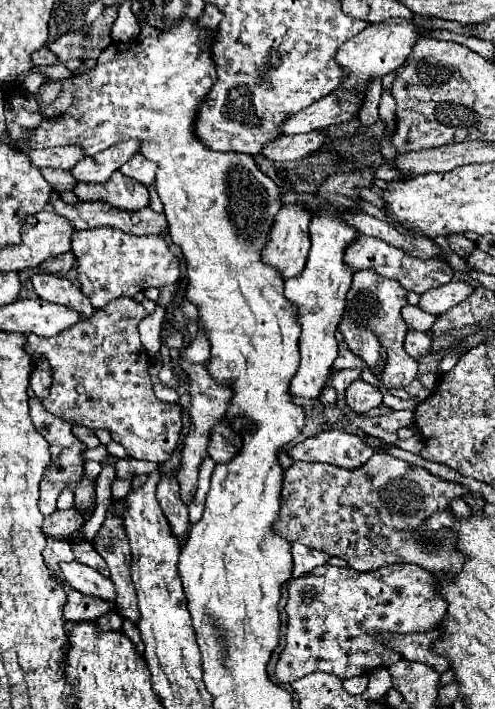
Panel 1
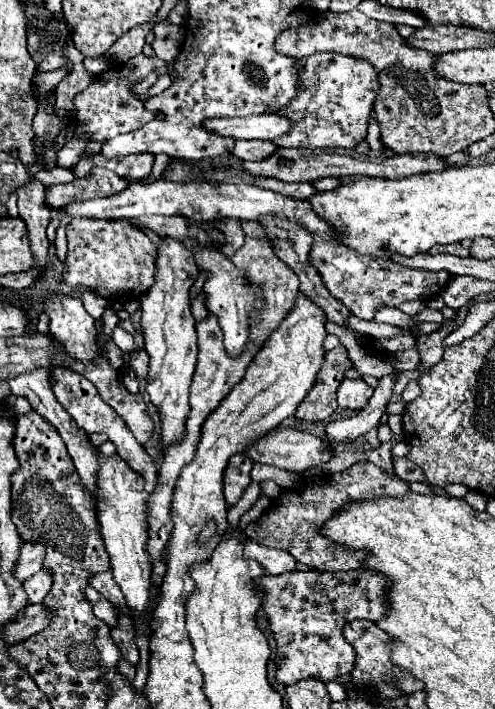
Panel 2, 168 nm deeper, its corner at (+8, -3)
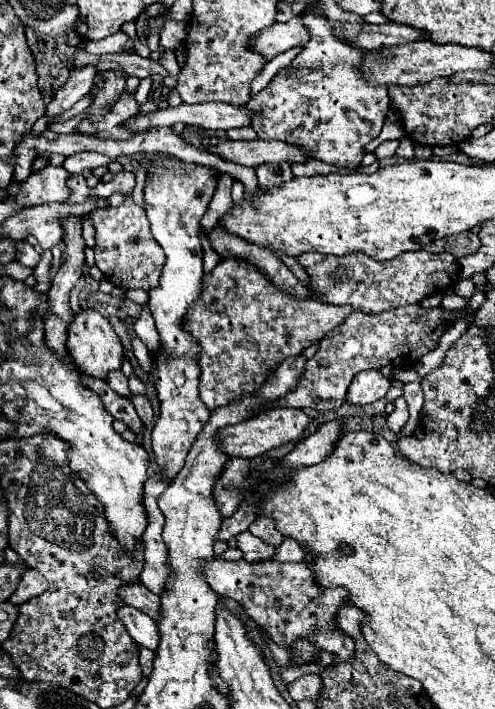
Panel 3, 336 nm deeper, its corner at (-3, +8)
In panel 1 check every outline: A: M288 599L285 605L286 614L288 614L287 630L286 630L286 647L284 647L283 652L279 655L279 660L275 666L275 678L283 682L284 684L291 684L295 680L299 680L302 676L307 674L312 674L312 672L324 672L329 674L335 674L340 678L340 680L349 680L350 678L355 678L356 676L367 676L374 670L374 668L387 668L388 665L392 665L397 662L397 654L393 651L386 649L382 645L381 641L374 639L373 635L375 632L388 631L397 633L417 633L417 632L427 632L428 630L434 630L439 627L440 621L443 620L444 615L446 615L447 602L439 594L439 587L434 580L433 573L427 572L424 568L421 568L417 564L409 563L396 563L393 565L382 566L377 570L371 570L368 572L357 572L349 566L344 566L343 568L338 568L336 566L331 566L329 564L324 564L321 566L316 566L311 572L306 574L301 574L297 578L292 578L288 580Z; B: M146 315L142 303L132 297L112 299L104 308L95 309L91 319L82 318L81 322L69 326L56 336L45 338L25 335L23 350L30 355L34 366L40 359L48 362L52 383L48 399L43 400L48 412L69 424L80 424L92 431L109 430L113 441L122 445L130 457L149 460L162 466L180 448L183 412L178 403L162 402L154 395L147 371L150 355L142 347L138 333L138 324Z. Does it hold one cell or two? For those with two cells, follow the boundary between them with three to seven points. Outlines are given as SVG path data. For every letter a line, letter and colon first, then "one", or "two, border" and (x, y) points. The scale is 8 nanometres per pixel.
A: one
B: one

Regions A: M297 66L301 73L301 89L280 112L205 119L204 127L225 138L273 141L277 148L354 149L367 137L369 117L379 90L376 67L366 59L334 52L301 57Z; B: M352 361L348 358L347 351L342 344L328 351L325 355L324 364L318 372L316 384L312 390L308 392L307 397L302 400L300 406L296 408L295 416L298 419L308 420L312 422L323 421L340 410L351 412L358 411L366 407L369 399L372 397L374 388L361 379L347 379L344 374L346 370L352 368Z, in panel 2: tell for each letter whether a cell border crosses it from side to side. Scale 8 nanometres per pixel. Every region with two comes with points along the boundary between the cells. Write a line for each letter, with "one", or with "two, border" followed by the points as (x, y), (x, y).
A: two, border (278, 112), (288, 117), (292, 124), (287, 131), (279, 134), (272, 140)
B: two, border (344, 377), (339, 382), (336, 390), (336, 403), (339, 408)

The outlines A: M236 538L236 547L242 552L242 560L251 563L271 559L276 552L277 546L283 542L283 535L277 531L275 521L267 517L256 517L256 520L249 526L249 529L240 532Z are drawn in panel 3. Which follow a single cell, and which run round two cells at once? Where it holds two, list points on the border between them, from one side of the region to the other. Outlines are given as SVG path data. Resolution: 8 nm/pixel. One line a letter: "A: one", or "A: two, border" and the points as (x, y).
A: two, border (247, 531), (250, 531), (275, 548)

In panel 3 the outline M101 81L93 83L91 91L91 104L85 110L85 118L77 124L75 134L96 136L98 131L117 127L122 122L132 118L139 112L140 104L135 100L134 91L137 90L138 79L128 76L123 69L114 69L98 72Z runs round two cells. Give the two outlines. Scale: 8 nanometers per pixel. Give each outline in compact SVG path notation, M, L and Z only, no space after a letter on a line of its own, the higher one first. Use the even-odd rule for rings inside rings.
M114 69L98 72L101 81L93 83L91 91L91 104L85 110L85 118L77 124L75 134L96 136L96 125L103 121L103 117L118 103L128 74L123 69Z
M128 76L118 103L103 117L103 121L97 123L97 131L117 127L139 112L140 104L137 103L134 96L138 83L138 79Z

